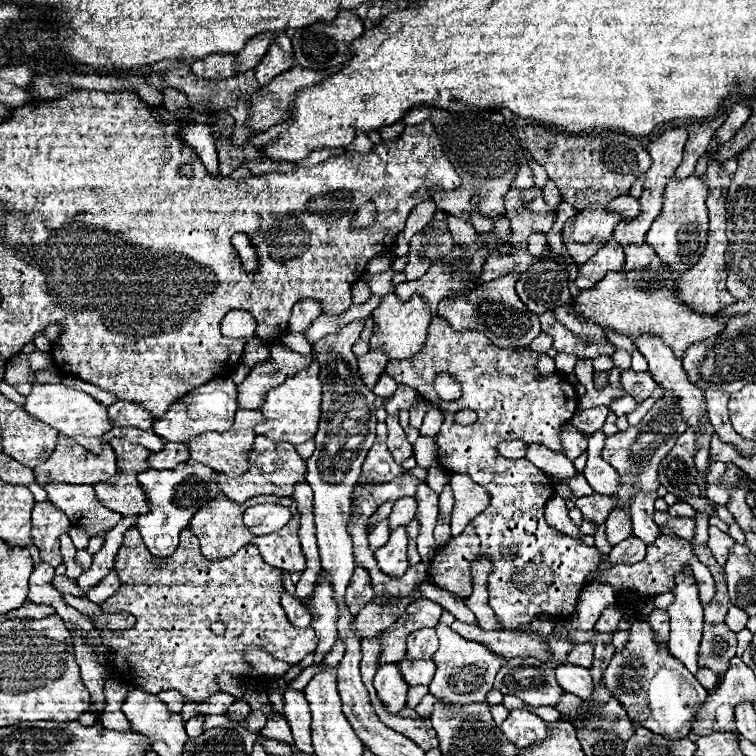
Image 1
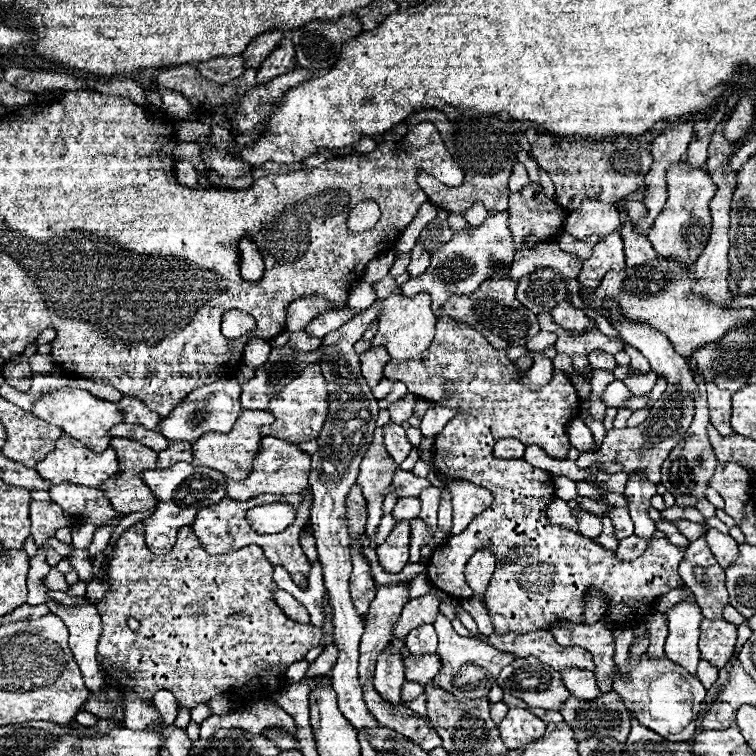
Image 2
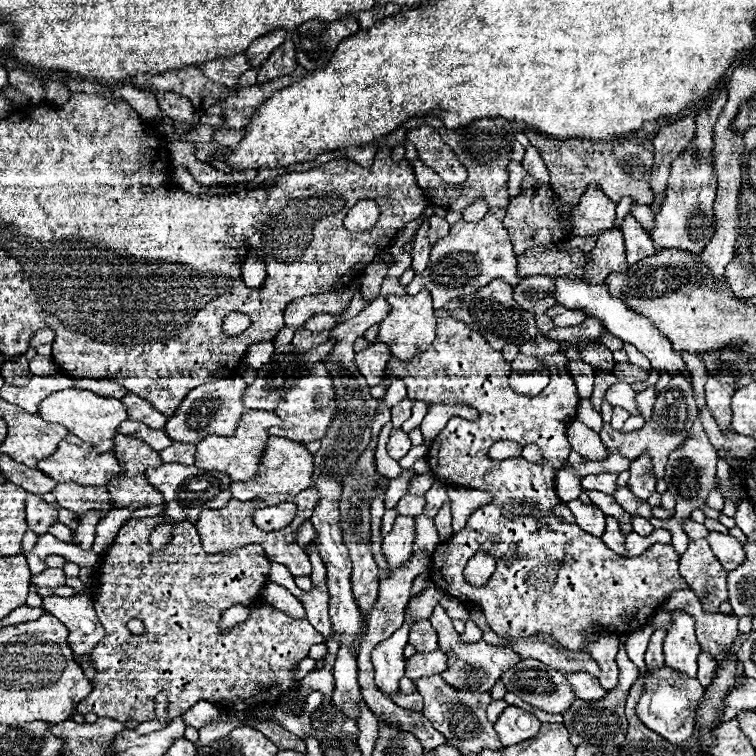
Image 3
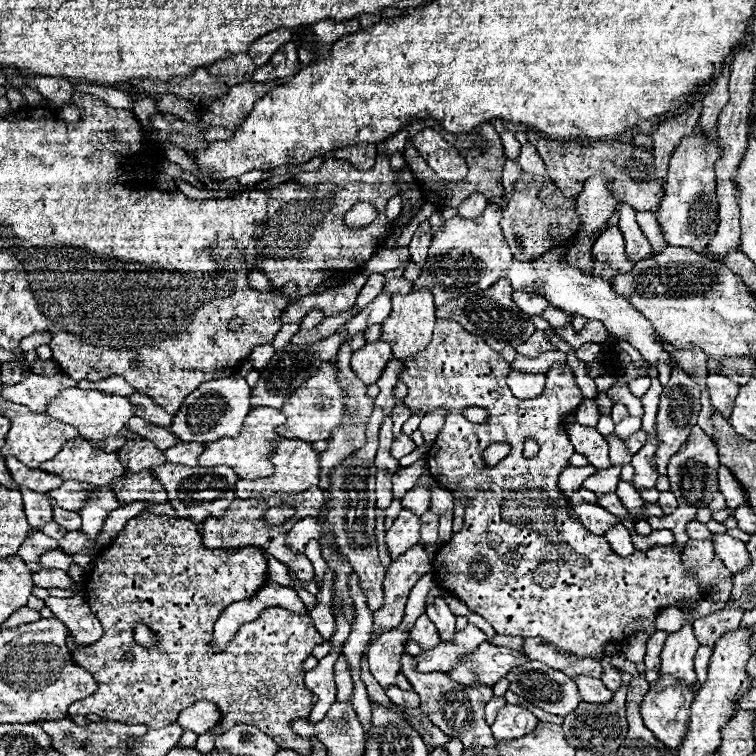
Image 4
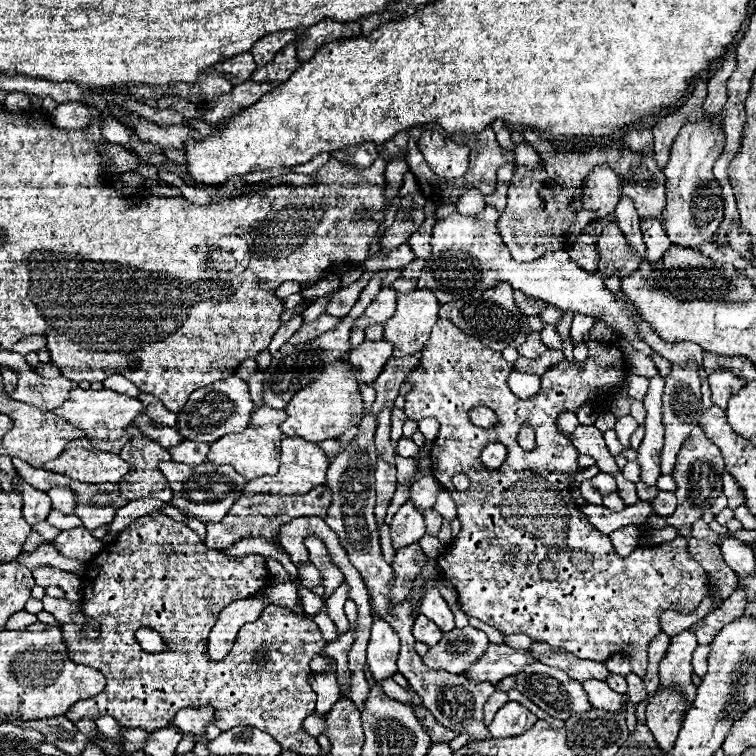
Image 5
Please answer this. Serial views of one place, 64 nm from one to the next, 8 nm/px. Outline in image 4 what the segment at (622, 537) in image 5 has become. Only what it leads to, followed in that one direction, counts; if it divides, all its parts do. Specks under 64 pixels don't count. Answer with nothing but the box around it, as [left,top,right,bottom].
[604,524,634,556]

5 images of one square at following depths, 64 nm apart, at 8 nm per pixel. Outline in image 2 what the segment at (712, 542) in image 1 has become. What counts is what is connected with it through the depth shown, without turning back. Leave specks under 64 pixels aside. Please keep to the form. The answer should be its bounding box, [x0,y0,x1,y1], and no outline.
[706,528,738,568]

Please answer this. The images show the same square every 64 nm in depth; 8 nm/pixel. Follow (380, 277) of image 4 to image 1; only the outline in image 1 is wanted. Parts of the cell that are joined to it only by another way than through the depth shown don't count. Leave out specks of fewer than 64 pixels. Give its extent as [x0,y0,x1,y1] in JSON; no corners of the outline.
[366,256,390,274]

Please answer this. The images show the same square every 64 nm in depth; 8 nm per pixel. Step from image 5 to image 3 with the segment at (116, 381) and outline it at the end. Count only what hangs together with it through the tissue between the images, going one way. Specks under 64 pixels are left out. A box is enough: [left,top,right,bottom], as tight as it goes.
[74,378,128,399]

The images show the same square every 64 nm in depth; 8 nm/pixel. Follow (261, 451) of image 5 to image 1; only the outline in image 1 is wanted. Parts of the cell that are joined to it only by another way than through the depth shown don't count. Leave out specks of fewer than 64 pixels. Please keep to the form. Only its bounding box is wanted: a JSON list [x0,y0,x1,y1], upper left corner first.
[186,410,264,476]

